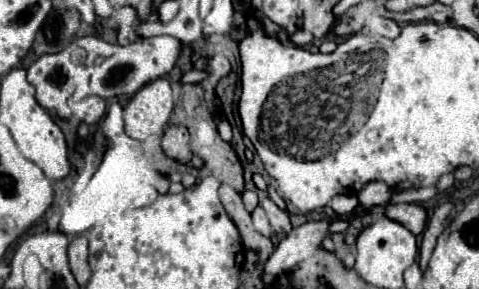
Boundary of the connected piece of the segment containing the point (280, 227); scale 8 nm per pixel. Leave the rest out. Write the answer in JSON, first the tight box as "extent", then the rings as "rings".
{"extent":[261,198,293,236],"rings":[[[263,198],[263,200],[261,200],[261,206],[263,206],[263,210],[267,212],[267,218],[269,218],[273,230],[275,230],[279,236],[285,236],[287,232],[291,232],[293,226],[291,226],[289,214],[283,212],[281,208],[277,208],[277,206],[271,202],[271,198]]]}

